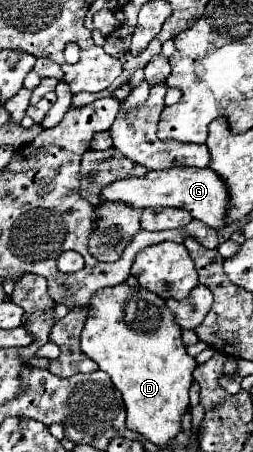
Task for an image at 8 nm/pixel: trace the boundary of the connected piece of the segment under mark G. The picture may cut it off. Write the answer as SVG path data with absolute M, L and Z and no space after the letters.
M174 167L174 169L160 169L160 171L148 171L144 177L126 177L110 183L100 191L100 203L126 203L136 209L146 207L178 207L186 209L194 219L220 229L224 225L226 215L226 203L228 203L228 191L224 191L224 183L220 183L220 177L210 169L196 169L196 167Z

